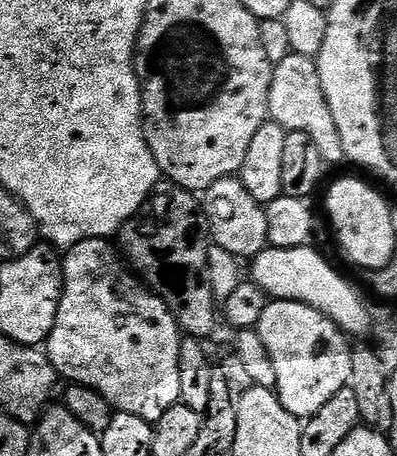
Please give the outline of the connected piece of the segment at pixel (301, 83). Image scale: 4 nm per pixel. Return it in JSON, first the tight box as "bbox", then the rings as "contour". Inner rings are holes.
{"bbox":[269,53,346,164],"contour":[[[291,53],[275,64],[269,90],[269,119],[278,123],[286,133],[307,133],[307,137],[315,141],[326,164],[346,162],[343,137],[339,137],[339,129],[335,129],[335,117],[331,117],[316,62],[310,56]]]}

